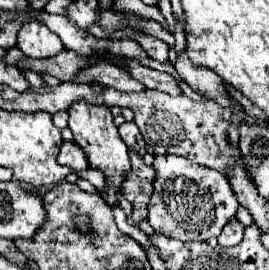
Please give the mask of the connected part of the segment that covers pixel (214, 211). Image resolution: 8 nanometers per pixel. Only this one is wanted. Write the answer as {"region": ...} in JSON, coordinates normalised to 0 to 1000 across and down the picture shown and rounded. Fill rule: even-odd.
{"region":[[[576,578],[569,615],[584,630],[584,659],[546,815],[576,859],[673,896],[762,896],[777,881],[807,881],[829,837],[874,807],[888,748],[829,644],[799,644],[799,630],[770,630],[762,615],[725,615],[717,600],[695,600],[695,585],[665,578]]]}

